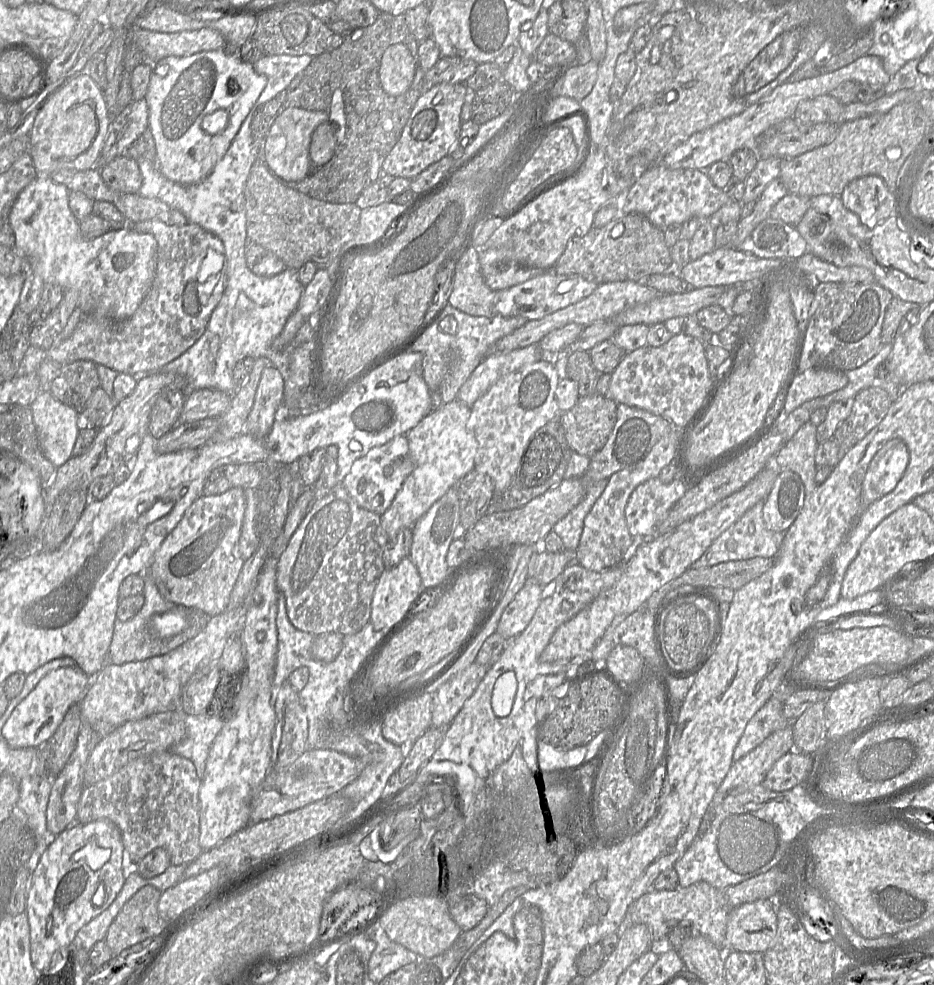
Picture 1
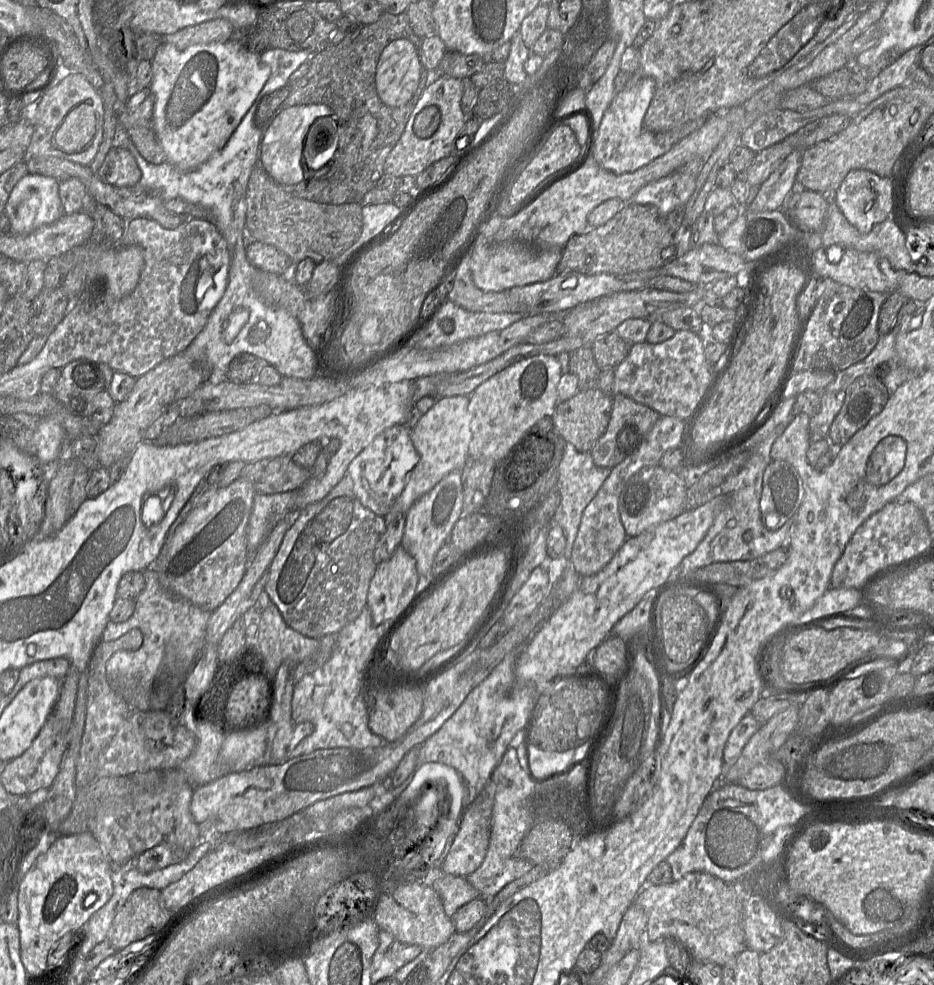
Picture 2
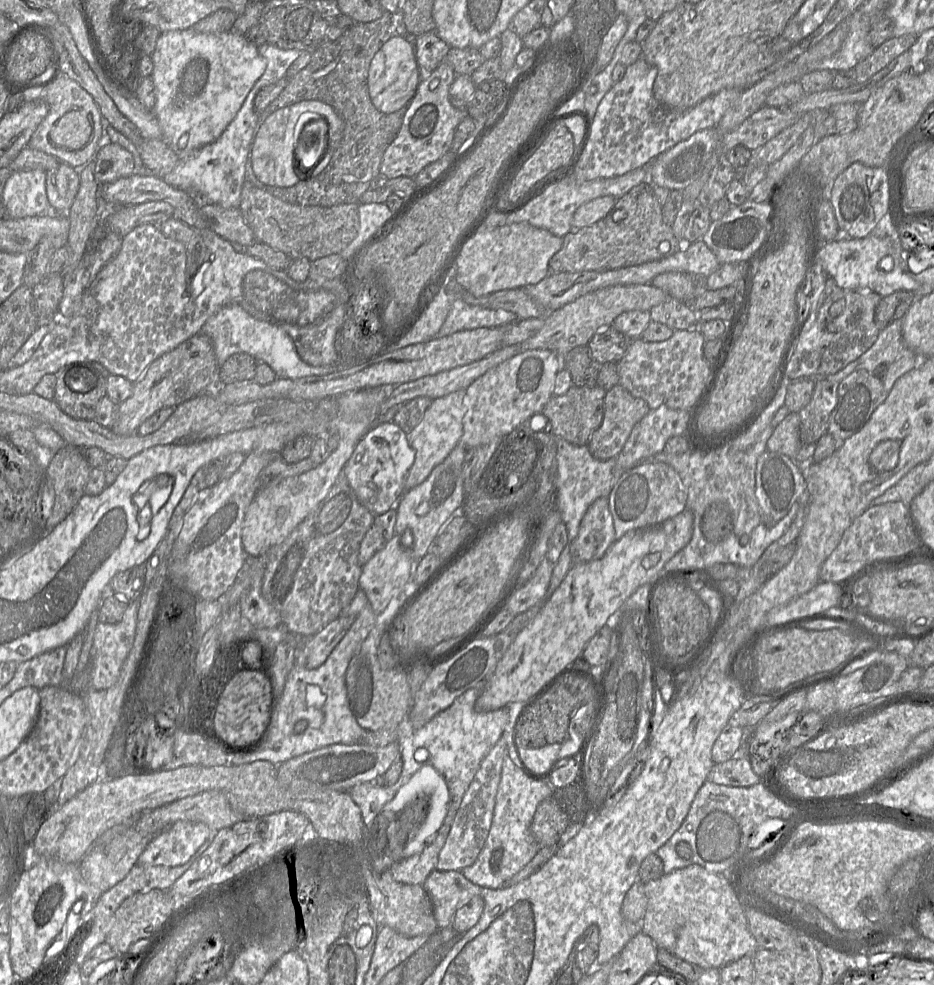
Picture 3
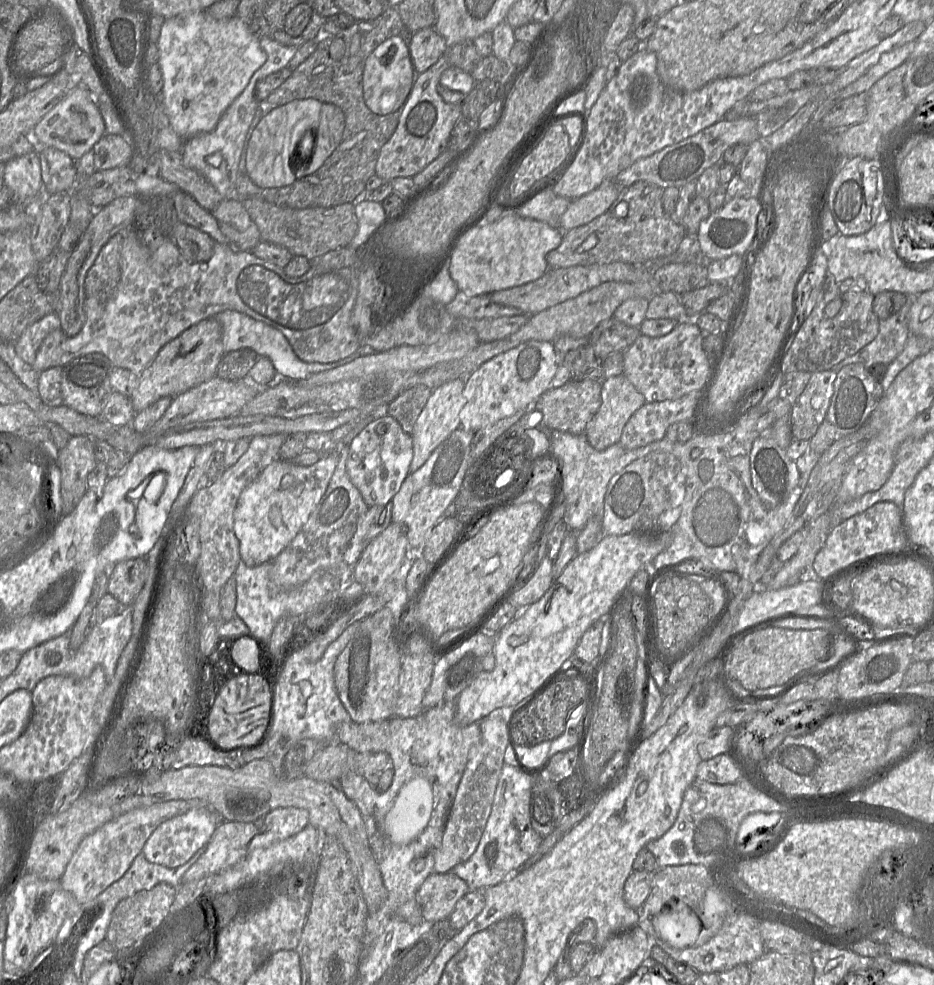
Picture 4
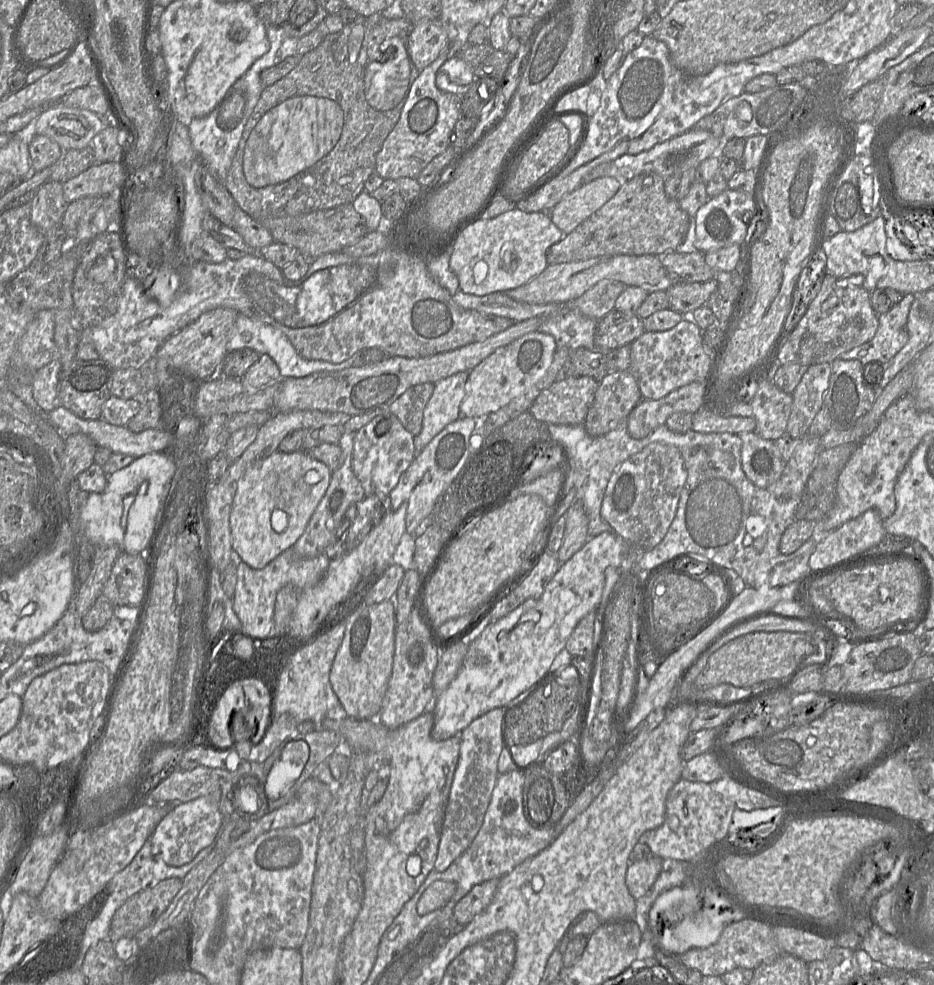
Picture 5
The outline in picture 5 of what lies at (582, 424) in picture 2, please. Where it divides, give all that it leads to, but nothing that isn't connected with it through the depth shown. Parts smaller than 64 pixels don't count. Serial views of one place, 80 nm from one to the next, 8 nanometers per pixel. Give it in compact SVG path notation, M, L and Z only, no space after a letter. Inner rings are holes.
M569 376L543 389L529 412L546 424L584 424L599 382L589 376Z

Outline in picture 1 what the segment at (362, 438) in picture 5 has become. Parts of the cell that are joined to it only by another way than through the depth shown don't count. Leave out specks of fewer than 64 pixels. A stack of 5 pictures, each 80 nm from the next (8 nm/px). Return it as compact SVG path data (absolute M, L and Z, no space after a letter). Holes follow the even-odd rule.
M399 435L386 444L370 449L365 456L357 459L342 480L342 484L360 507L382 515L390 507L413 469L414 462L410 455L406 435Z

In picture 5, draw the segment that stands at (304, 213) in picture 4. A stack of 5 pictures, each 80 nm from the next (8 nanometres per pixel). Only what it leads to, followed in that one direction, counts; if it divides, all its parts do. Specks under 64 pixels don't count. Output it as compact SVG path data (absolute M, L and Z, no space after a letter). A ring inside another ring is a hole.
M351 203L298 216L271 217L258 222L270 231L274 242L293 247L304 257L319 257L330 252L341 252L344 247L357 242L368 233L364 218L355 211Z

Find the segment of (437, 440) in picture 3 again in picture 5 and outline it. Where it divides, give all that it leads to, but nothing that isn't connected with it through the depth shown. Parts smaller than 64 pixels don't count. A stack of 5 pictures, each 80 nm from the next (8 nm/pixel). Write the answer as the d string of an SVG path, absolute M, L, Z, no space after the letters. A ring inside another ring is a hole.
M458 372L435 383L423 412L421 432L414 437L416 455L447 425L459 418L468 372Z

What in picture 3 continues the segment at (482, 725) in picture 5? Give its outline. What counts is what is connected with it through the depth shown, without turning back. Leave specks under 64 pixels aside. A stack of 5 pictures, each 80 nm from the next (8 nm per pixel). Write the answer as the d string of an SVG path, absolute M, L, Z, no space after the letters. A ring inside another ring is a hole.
M526 700L525 702L515 702L504 706L509 714L509 721L497 743L482 760L477 773L463 797L446 842L439 853L436 866L438 871L461 871L463 868L471 866L478 858L490 829L503 759L507 754L508 748L511 745L515 745L514 730L516 721L526 705L532 702L534 701Z

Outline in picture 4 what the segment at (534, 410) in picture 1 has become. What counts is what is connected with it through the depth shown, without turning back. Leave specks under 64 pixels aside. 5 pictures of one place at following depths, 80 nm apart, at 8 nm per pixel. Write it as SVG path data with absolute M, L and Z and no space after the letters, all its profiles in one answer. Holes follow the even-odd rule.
M527 341L486 361L465 378L465 387L463 391L465 404L460 412L460 427L466 431L475 433L480 429L492 426L498 421L514 415L518 411L523 411L513 423L515 424L524 414L535 409L538 398L551 388L551 383L557 368L558 352L553 342L549 341Z

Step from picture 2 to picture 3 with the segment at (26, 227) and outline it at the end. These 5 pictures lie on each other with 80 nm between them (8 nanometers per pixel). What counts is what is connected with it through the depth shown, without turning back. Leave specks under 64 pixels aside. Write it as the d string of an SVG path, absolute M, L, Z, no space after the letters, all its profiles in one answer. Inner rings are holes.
M13 171L4 186L3 202L12 219L51 213L46 193L46 172Z

